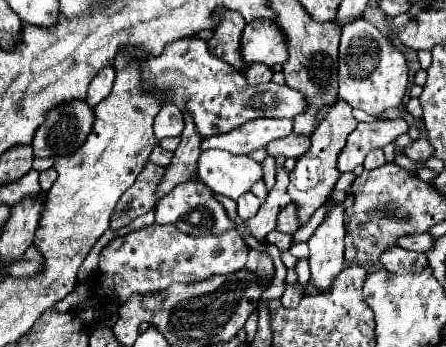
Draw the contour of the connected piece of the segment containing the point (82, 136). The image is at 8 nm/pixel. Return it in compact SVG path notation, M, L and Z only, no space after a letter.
M85 101L59 105L47 113L45 123L33 137L33 157L55 157L75 153L91 133L93 109Z

